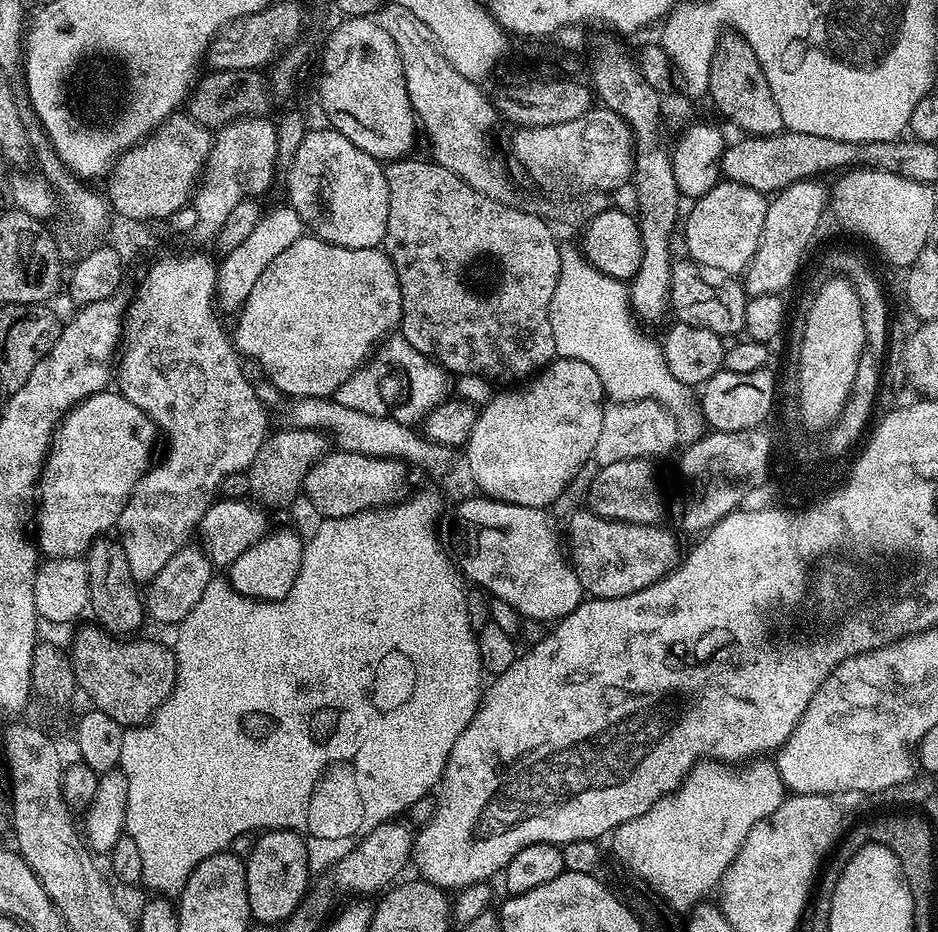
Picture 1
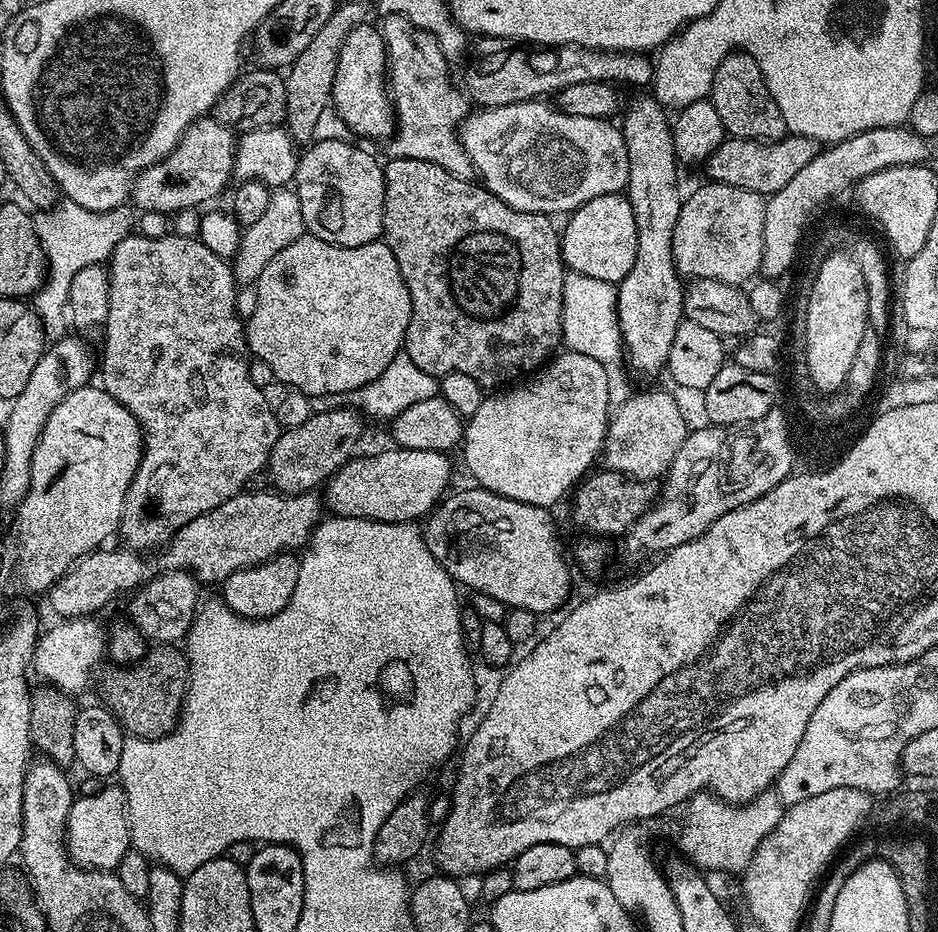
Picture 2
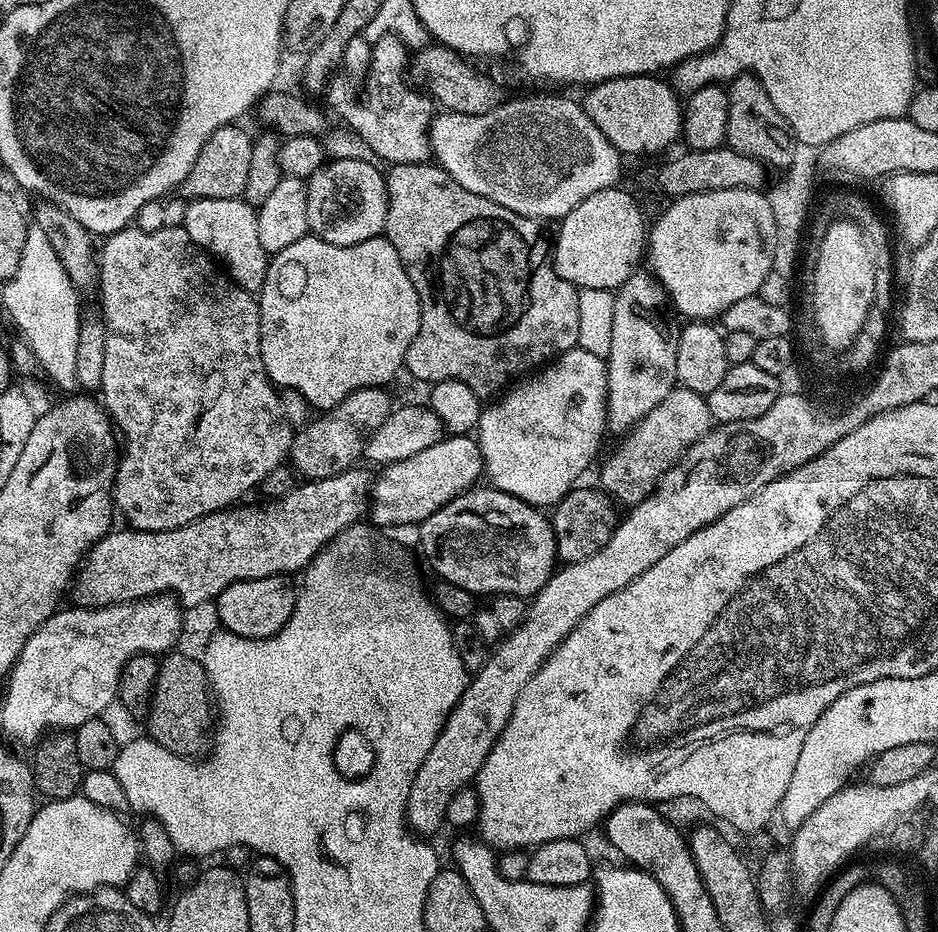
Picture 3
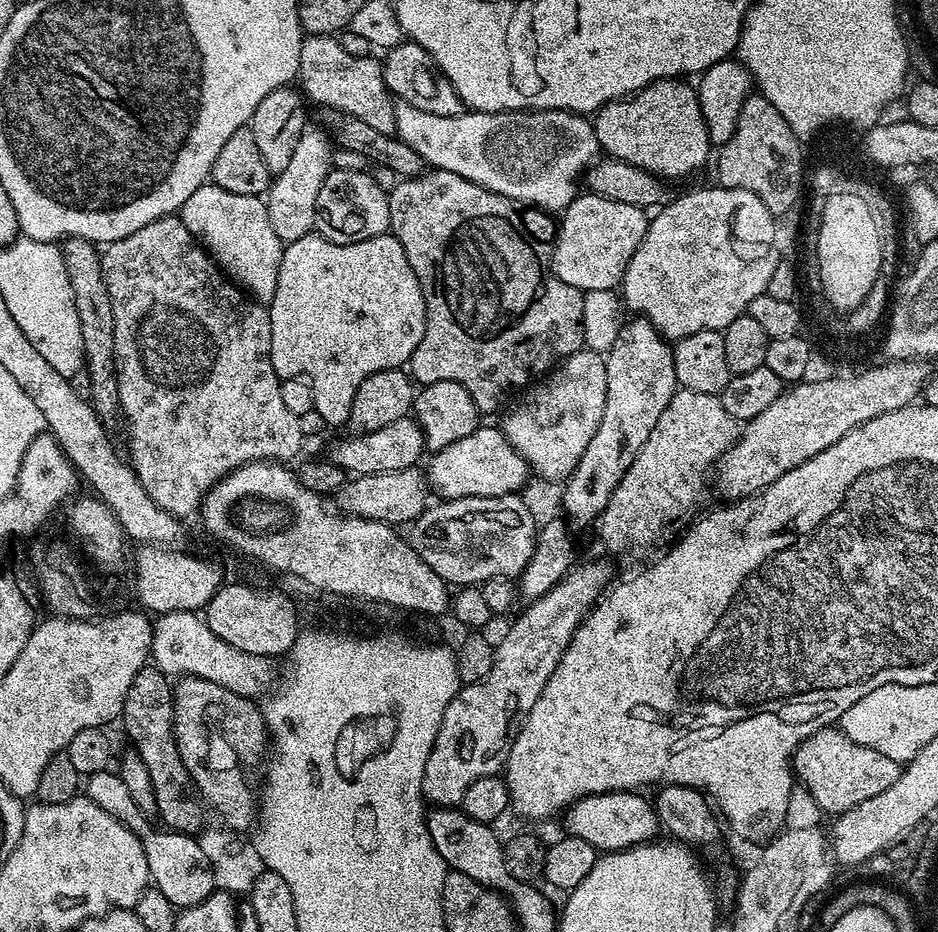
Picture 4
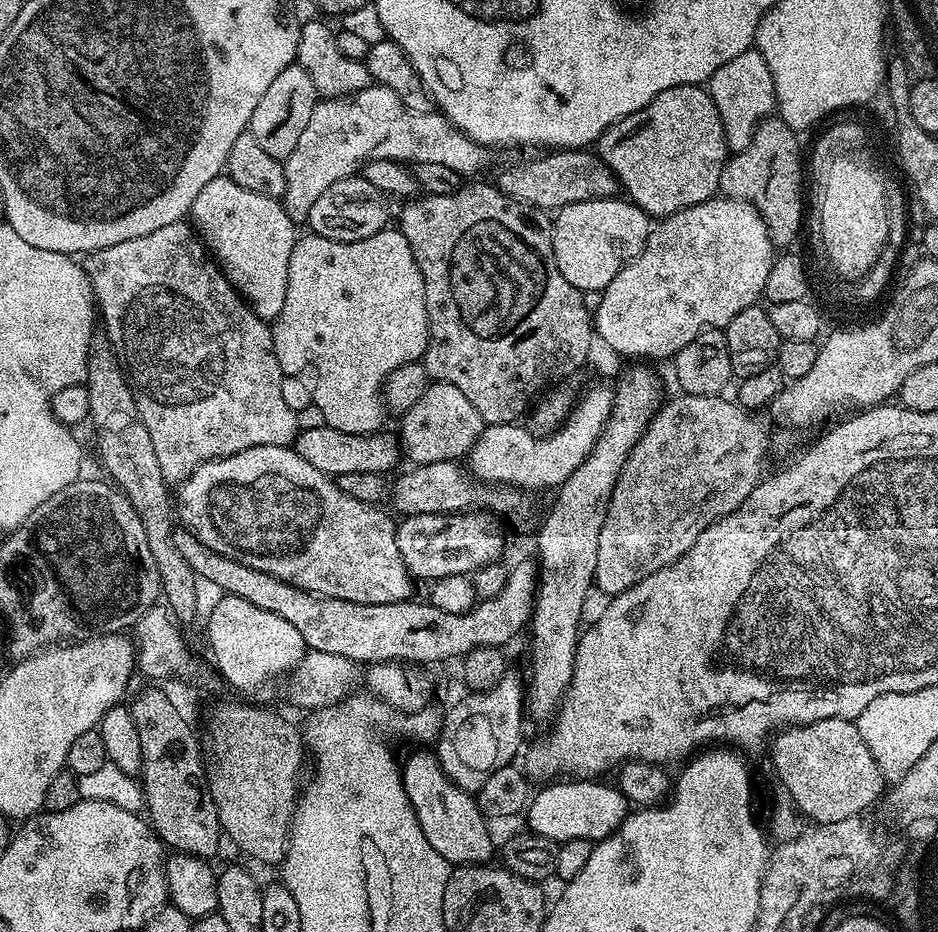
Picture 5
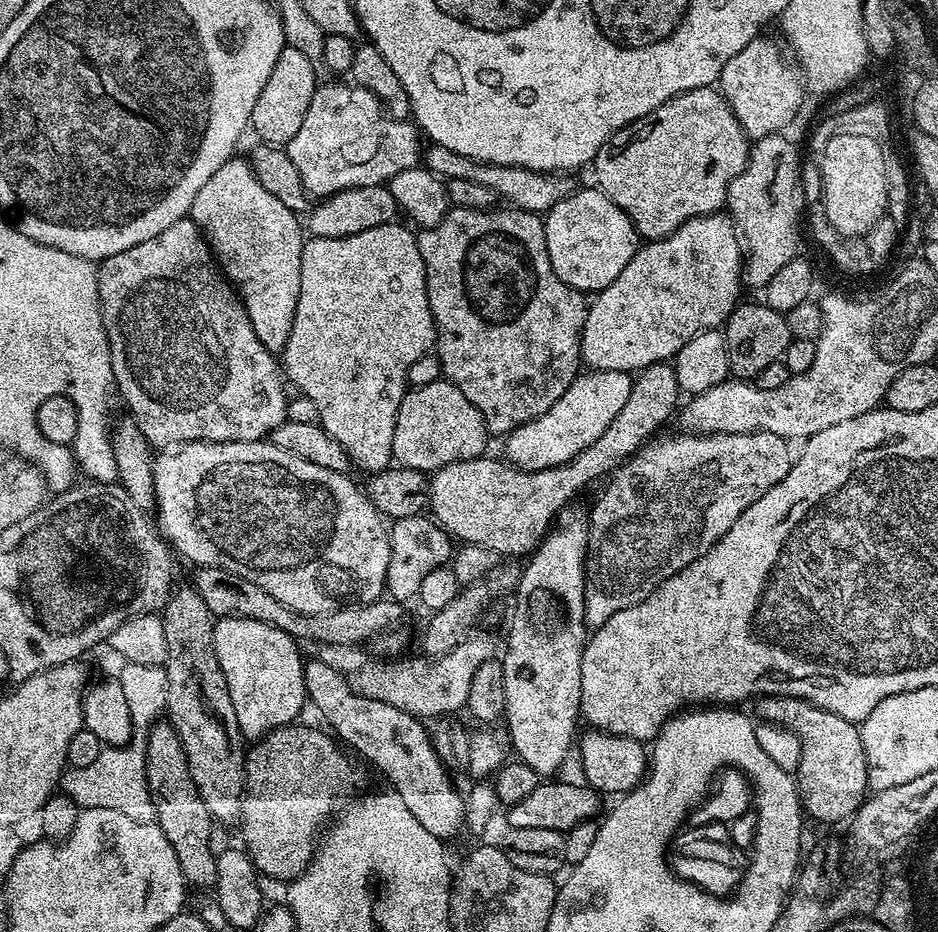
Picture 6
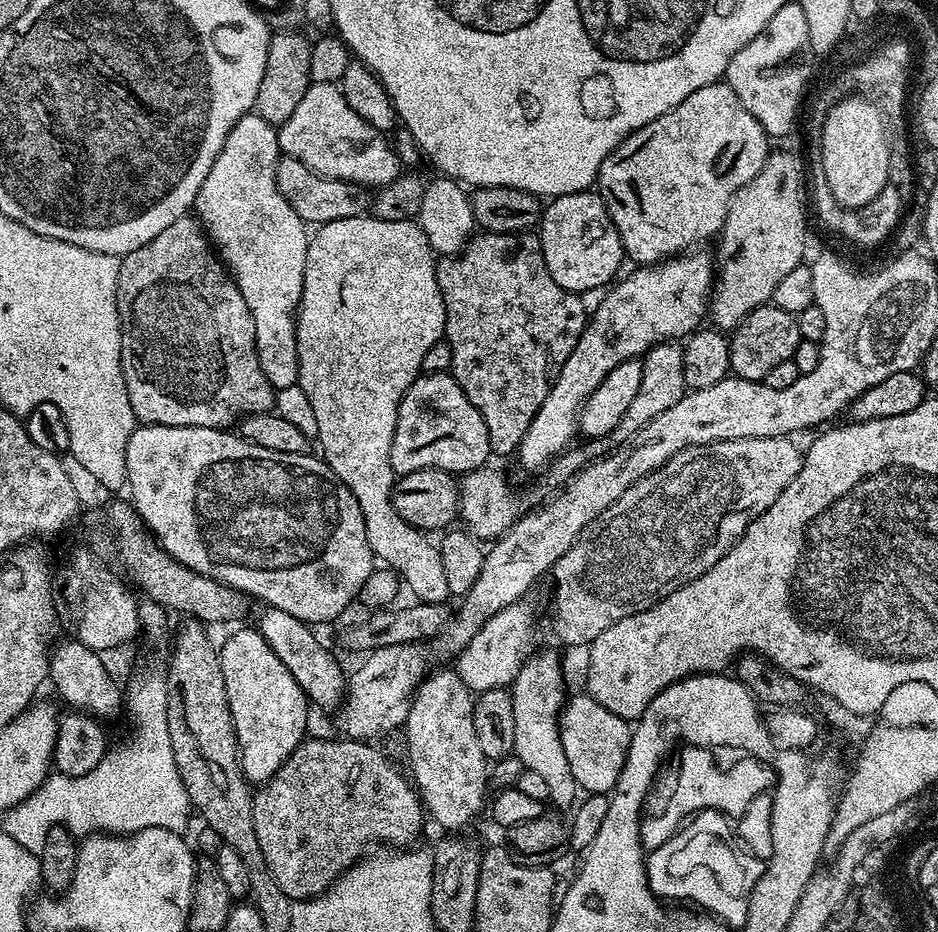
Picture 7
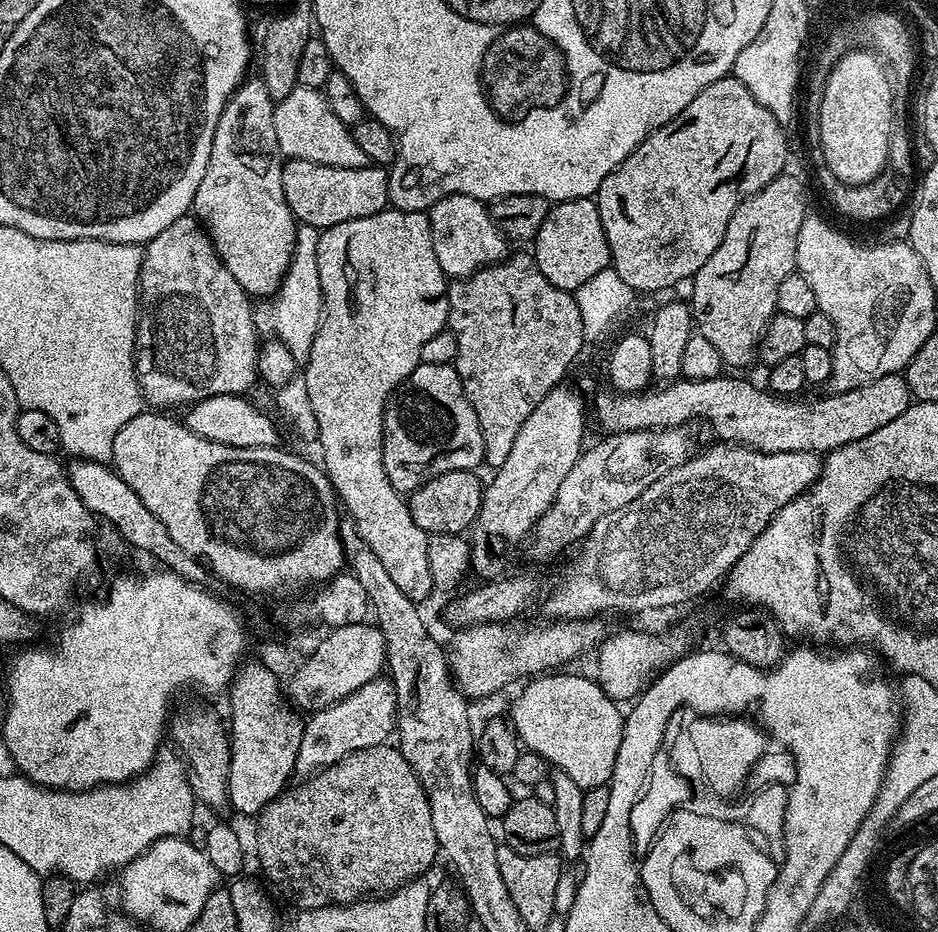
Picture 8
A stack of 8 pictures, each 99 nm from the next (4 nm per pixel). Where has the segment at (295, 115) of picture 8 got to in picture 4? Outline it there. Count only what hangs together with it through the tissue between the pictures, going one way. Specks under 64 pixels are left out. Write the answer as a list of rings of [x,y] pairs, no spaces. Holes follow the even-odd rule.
[[[403,102],[395,105],[395,135],[406,142],[424,159],[425,165],[441,168],[450,174],[458,174],[491,192],[515,200],[521,206],[537,204],[559,213],[578,195],[576,183],[581,183],[588,169],[596,163],[602,149],[591,119],[575,112],[563,112],[557,108],[525,110],[522,112],[473,112],[466,110],[461,116],[426,114]],[[324,130],[319,131],[302,132],[286,170],[274,176],[266,193],[270,224],[274,226],[274,234],[278,234],[278,238],[285,242],[309,235],[316,227],[318,190],[322,190],[322,182],[333,167],[334,151],[334,144],[329,133]]]

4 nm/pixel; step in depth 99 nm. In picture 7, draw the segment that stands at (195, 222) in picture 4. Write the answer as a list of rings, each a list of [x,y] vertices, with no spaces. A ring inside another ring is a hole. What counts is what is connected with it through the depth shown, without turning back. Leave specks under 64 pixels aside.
[[[257,114],[238,118],[218,158],[214,158],[194,205],[194,215],[205,236],[242,290],[242,298],[246,298],[250,318],[254,318],[258,366],[262,366],[262,374],[273,390],[295,388],[300,383],[296,314],[300,311],[310,235],[304,220],[294,214],[290,202],[278,190],[276,163],[281,155],[279,135],[270,122]]]

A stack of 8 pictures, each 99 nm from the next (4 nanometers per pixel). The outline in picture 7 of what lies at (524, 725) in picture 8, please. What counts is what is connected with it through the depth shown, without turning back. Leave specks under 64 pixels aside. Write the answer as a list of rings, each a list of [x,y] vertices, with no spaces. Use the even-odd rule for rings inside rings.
[[[581,694],[565,703],[559,726],[562,750],[566,750],[566,762],[570,762],[577,785],[588,794],[611,793],[628,753],[633,725],[618,714],[610,714],[593,696]]]

